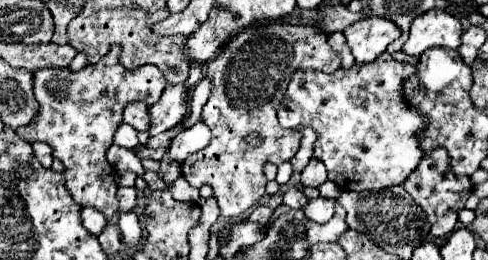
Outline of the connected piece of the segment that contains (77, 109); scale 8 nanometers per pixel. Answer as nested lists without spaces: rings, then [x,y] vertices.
[[[120,47],[112,49],[94,65],[86,65],[82,71],[70,71],[46,67],[34,71],[34,97],[40,103],[36,117],[16,129],[16,135],[28,143],[44,141],[52,147],[56,159],[66,167],[66,187],[76,203],[82,207],[98,209],[110,219],[118,209],[114,169],[106,161],[106,149],[112,145],[112,135],[122,123],[122,109],[130,101],[144,101],[152,105],[158,101],[166,87],[162,71],[154,65],[142,65],[128,71],[120,65]]]

